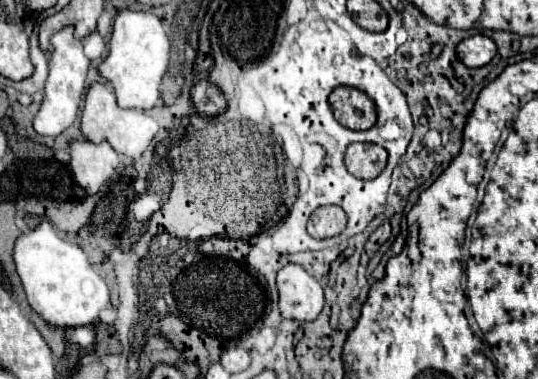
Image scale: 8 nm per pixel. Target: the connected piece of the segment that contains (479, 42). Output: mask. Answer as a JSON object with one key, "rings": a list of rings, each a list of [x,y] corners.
{"rings":[[[472,35],[458,43],[458,57],[466,67],[484,67],[496,55],[496,43],[486,35]]]}

